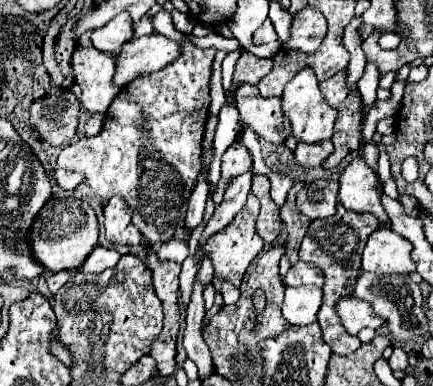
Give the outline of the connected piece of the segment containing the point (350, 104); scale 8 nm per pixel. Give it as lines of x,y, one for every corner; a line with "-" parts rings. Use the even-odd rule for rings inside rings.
347,70
335,74
333,78
319,83
319,88
325,100
339,110
339,118
335,122
335,132
331,142
335,144
335,152
327,158
323,168
335,168
349,152
357,152
361,144
361,122
363,122
363,108
361,96
353,94
345,82

